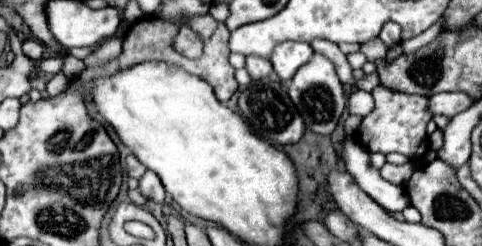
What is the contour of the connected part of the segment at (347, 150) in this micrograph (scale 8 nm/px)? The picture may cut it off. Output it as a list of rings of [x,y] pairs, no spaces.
[[[348,138],[344,142],[342,160],[346,172],[356,180],[356,184],[384,210],[402,212],[406,206],[410,206],[410,198],[406,196],[406,190],[402,186],[394,186],[386,182],[380,176],[380,172],[370,164],[370,152],[366,152],[358,140]]]

